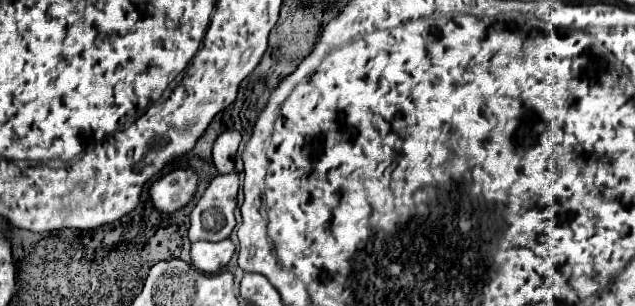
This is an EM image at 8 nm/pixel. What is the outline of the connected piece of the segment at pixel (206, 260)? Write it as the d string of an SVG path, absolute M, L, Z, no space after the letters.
M231 239L225 241L199 241L191 245L191 261L193 267L201 273L217 273L221 271L233 257L235 245L231 243Z

